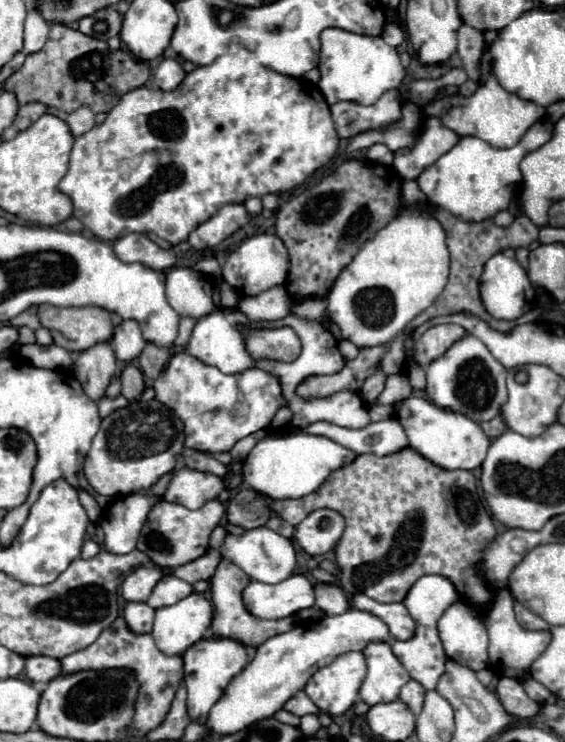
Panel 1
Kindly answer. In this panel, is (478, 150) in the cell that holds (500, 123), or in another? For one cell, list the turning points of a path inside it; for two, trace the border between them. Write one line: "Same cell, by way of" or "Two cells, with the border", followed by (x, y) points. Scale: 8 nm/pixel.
Two cells, with the border (460, 137), (476, 136), (477, 138), (484, 139), (491, 146), (503, 149), (516, 146), (527, 130)

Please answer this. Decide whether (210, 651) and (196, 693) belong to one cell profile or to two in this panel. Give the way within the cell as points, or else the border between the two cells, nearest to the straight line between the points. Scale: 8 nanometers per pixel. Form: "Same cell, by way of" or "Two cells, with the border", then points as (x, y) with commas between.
Same cell, by way of (208, 673)

